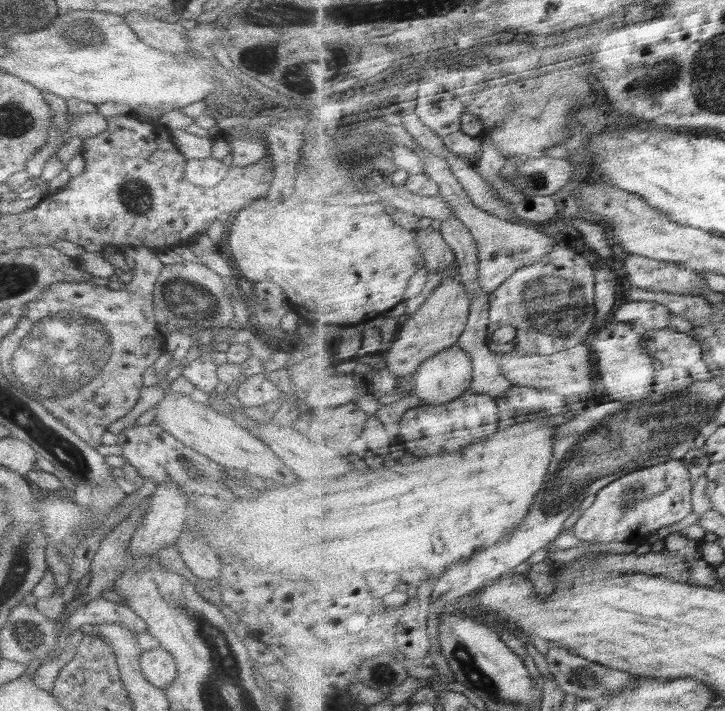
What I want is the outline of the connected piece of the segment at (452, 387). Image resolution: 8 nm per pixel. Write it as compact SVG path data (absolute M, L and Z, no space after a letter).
M456 344L448 350L443 350L435 357L425 360L417 370L414 379L413 388L417 396L424 400L426 404L440 406L440 404L456 400L462 395L470 393L470 386L472 386L472 380L474 380L472 355L464 350L460 344Z

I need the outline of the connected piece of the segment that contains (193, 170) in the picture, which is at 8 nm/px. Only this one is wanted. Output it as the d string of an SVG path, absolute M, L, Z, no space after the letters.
M211 156L202 160L185 162L185 179L196 186L216 186L230 172L230 167Z

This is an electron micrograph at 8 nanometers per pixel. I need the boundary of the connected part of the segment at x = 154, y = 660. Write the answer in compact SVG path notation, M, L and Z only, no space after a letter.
M161 646L144 651L139 661L141 671L150 684L164 689L173 686L173 681L177 680L175 658Z

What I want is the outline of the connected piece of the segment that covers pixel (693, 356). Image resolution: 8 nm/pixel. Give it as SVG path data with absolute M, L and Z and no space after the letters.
M672 327L644 329L643 335L647 338L645 345L649 351L666 366L692 368L704 356L700 341Z

